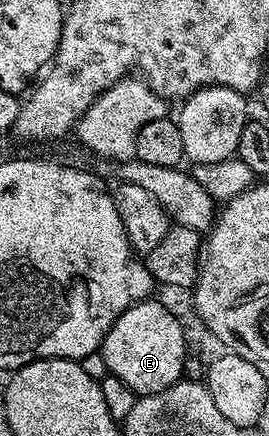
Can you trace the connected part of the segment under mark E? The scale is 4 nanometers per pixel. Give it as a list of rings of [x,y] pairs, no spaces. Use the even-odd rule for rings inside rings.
[[[156,298],[142,300],[124,311],[104,336],[102,351],[109,373],[122,378],[122,382],[126,382],[126,386],[130,386],[130,390],[134,390],[137,397],[158,394],[174,386],[185,375],[184,355],[188,348],[184,345],[184,328],[180,325],[179,318],[166,305],[159,304]]]

